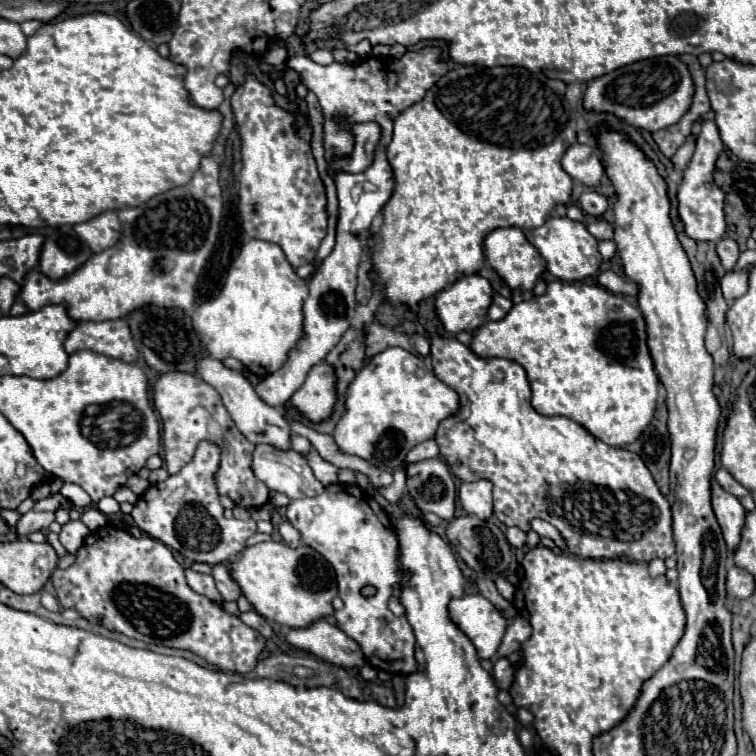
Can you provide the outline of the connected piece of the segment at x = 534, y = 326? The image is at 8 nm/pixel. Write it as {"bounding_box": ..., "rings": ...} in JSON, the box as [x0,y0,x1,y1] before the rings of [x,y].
{"bounding_box":[471,281,659,447],"rings":[[[551,281],[545,295],[513,305],[501,321],[481,325],[475,331],[471,349],[485,359],[503,357],[523,365],[533,391],[531,405],[537,413],[569,417],[611,447],[637,441],[655,415],[659,379],[647,349],[643,315],[625,297],[613,295],[601,285]]]}

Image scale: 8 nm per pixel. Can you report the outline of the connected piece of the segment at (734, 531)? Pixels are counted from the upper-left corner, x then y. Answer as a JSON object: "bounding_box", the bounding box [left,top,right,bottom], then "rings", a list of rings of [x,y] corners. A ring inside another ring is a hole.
{"bounding_box":[713,481,745,551],"rings":[[[713,481],[713,511],[723,529],[729,551],[735,551],[741,541],[741,531],[745,525],[745,509],[737,497],[723,491],[717,481]]]}

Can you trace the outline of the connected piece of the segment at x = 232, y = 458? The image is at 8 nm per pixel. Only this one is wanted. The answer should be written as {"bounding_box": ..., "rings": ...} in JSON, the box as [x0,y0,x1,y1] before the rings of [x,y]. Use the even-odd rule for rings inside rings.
{"bounding_box":[153,371,269,509],"rings":[[[181,371],[161,375],[155,383],[153,403],[163,421],[163,459],[169,473],[181,471],[181,467],[193,457],[197,443],[209,439],[221,447],[221,465],[215,475],[219,495],[227,495],[235,505],[245,509],[257,509],[269,503],[269,489],[253,475],[251,469],[255,445],[237,431],[231,415],[227,413],[219,393],[213,387],[209,387],[199,377],[185,375]]]}

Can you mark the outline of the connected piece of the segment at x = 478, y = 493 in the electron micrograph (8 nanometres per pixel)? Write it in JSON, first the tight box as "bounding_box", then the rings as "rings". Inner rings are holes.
{"bounding_box":[459,479,493,519],"rings":[[[481,479],[477,483],[463,483],[459,487],[459,499],[463,509],[469,515],[477,515],[479,519],[489,519],[493,515],[493,497],[491,483]]]}

